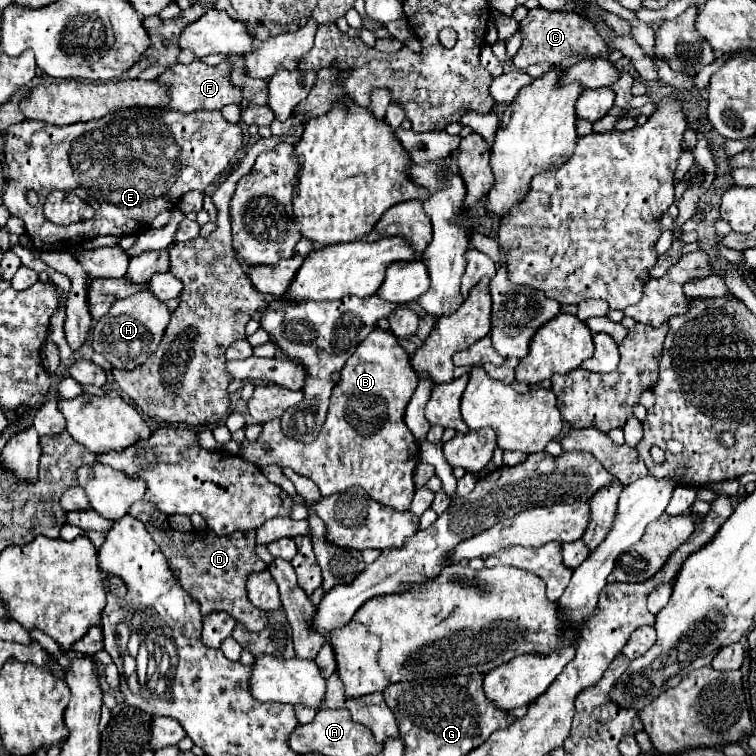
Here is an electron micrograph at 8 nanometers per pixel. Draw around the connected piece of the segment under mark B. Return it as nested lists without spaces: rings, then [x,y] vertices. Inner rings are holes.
[[[374,328],[346,360],[340,374],[340,382],[330,396],[326,422],[314,442],[302,444],[290,440],[282,436],[280,420],[270,420],[264,424],[256,442],[240,448],[240,456],[258,468],[268,464],[292,468],[296,474],[314,480],[322,496],[344,492],[350,486],[362,486],[372,500],[404,512],[414,496],[412,474],[420,462],[420,448],[402,420],[404,408],[418,386],[408,354],[390,330]],[[264,444],[270,444],[270,452],[264,452]]]

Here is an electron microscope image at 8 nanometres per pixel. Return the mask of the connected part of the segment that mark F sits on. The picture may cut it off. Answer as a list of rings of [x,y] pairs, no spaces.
[[[194,60],[188,66],[174,64],[166,68],[166,72],[158,80],[170,86],[168,90],[170,108],[188,114],[194,110],[220,110],[228,104],[242,104],[242,88],[232,82],[230,72],[232,72],[232,64],[228,60],[220,62],[218,66],[208,66],[200,60]]]

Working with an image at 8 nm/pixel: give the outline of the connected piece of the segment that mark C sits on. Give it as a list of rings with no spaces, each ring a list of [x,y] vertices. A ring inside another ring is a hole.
[[[544,8],[530,10],[528,16],[520,22],[522,30],[522,46],[518,54],[512,58],[512,64],[516,70],[526,70],[532,64],[538,62],[550,62],[550,64],[562,64],[570,54],[604,54],[606,44],[600,36],[600,32],[594,28],[590,20],[578,14],[570,12],[546,12]]]

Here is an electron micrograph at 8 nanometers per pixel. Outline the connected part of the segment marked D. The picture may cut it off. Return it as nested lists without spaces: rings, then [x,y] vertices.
[[[136,502],[130,506],[130,514],[146,526],[152,540],[160,546],[162,554],[168,560],[168,566],[174,570],[176,580],[186,588],[186,592],[200,604],[202,616],[210,612],[228,612],[236,622],[244,624],[250,632],[262,632],[268,624],[268,614],[254,604],[250,604],[246,582],[252,572],[262,572],[268,566],[254,552],[254,530],[240,532],[238,536],[216,536],[206,528],[206,534],[200,532],[178,532],[172,530],[168,518],[160,512],[154,512],[150,504]]]

